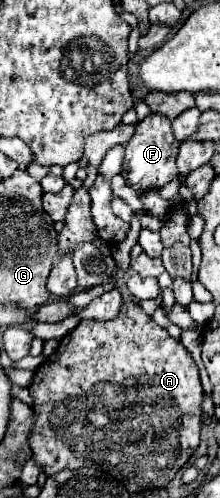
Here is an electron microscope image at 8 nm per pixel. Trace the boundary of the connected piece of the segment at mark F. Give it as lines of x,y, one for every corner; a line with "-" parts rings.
150,113
146,119
136,123
136,133
130,139
130,143
126,145
124,167
122,167
126,185
130,185
136,193
144,193
144,191
160,189
162,185
176,179
178,177
178,167
176,167
178,147
180,147
180,143
172,135
170,119
166,119
164,115

